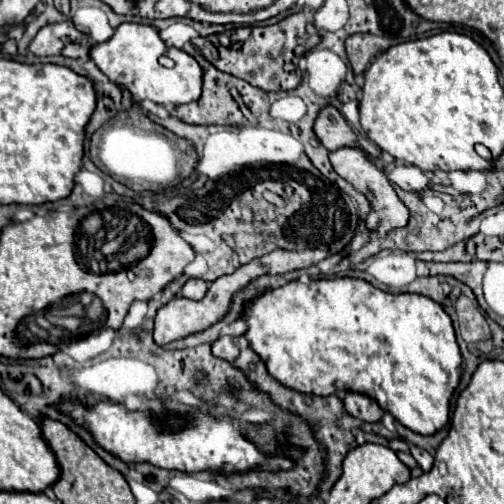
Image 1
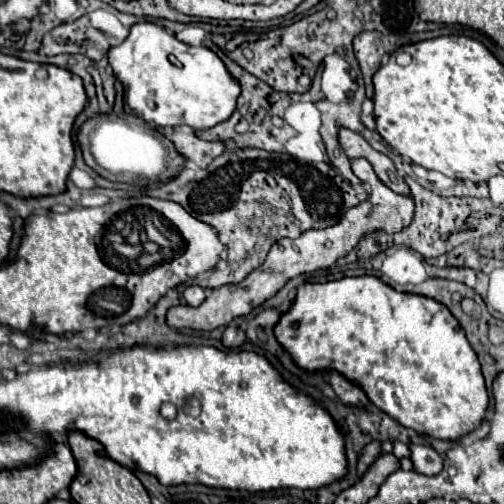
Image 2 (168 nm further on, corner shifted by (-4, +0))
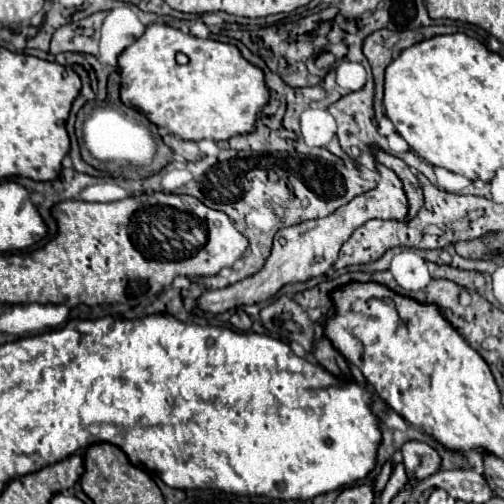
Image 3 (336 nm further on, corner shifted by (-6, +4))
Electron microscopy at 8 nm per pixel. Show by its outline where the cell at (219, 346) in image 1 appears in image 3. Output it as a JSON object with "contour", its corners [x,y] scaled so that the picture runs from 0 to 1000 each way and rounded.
{"contour":[[[472,611],[472,615],[456,627],[456,643],[460,643],[472,659],[492,659],[496,647],[500,647],[500,635],[492,631],[492,623],[488,623],[480,611]]]}

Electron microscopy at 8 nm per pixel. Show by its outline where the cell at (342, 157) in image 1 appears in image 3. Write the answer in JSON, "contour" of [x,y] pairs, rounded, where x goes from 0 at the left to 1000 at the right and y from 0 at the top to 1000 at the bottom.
{"contour":[[[750,325],[746,337],[754,345],[754,357],[750,357],[742,377],[714,385],[710,393],[694,397],[687,409],[675,409],[663,425],[655,425],[647,433],[607,437],[607,440],[595,440],[587,448],[552,456],[548,468],[544,468],[540,504],[536,504],[536,512],[528,516],[528,524],[516,540],[508,540],[504,548],[484,552],[468,563],[437,571],[437,575],[405,575],[405,583],[389,595],[389,607],[405,619],[437,623],[437,619],[448,619],[448,615],[468,611],[468,607],[488,607],[488,603],[508,603],[508,599],[536,595],[563,563],[603,560],[619,548],[647,544],[647,536],[667,520],[675,488],[726,437],[734,437],[734,433],[802,437],[806,425],[810,425],[810,397],[806,397],[806,385],[798,377],[798,361],[790,357],[790,349],[774,333],[766,333],[758,325]]]}

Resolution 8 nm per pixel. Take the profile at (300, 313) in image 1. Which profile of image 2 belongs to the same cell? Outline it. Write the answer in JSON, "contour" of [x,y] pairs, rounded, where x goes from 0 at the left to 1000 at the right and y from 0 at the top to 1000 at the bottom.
{"contour":[[[746,548],[679,552],[647,563],[603,563],[587,599],[544,651],[552,679],[603,734],[667,734],[710,762],[742,806],[790,833],[802,849],[873,873],[909,873],[952,849],[972,786],[944,698],[925,675],[913,639],[893,615],[845,587],[798,583]]]}

